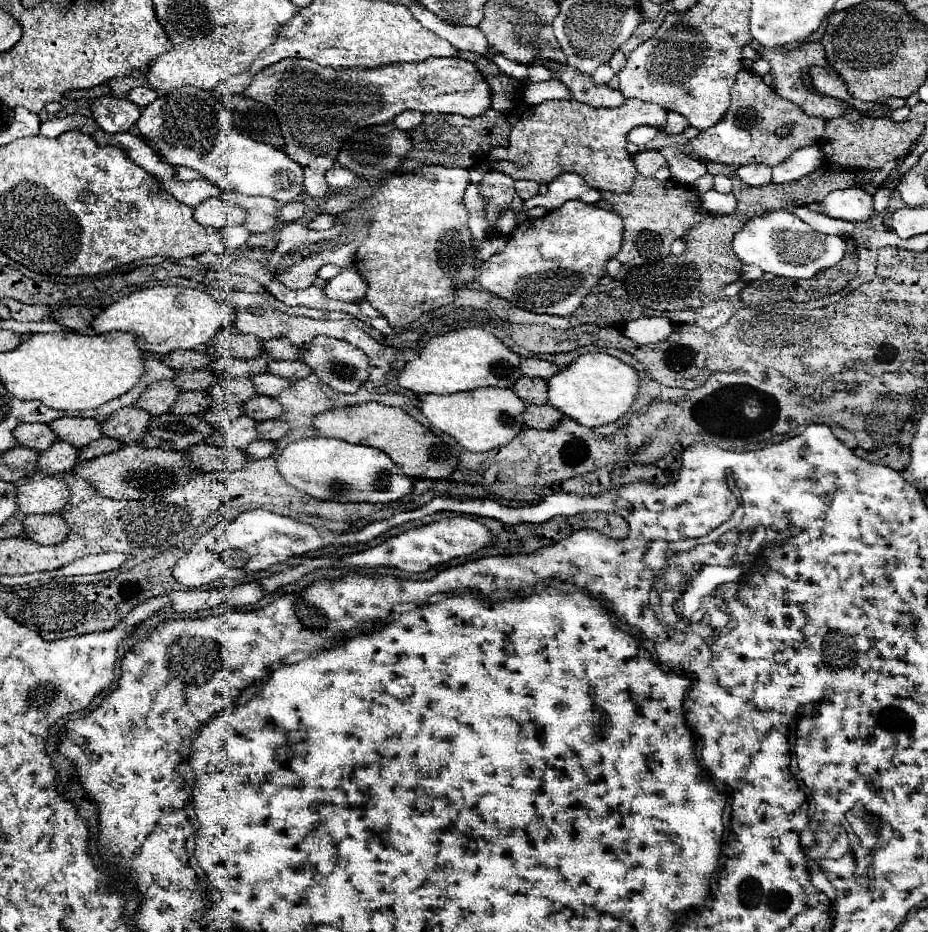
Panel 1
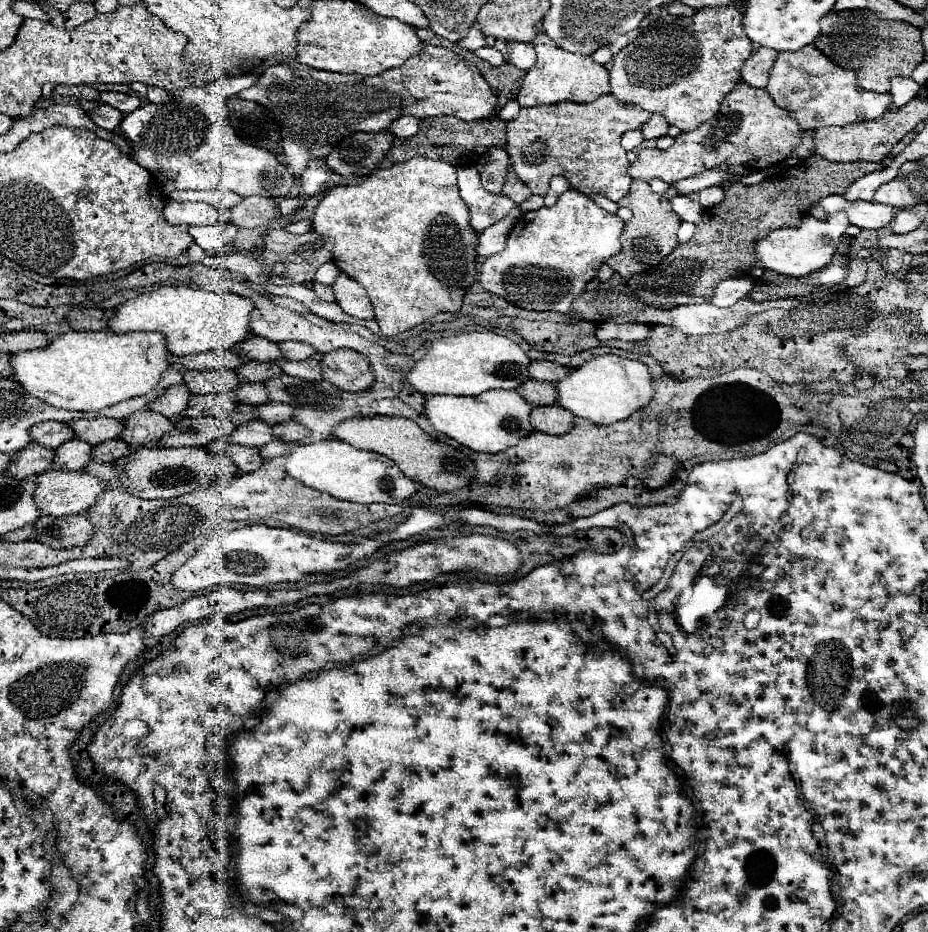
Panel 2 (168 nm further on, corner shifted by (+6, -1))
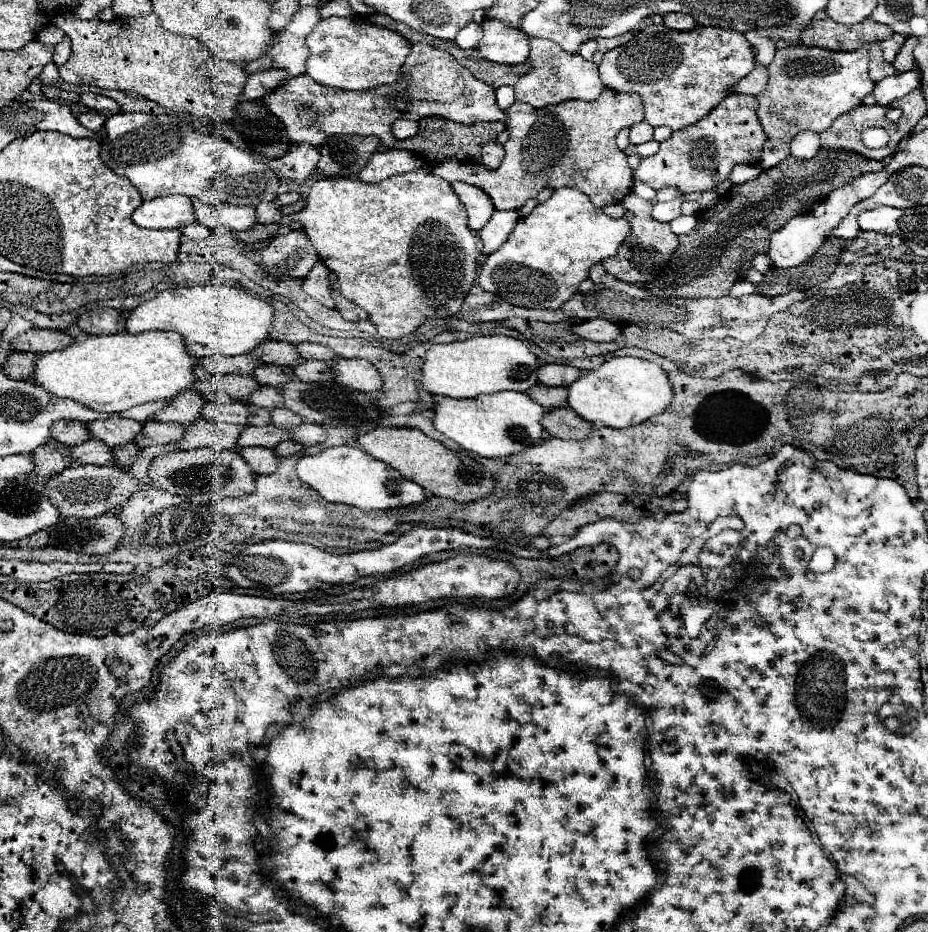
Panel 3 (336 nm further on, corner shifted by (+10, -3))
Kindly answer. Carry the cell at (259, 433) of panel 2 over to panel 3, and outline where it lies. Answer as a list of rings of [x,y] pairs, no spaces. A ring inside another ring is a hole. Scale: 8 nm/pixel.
[[[267,424],[267,426],[245,426],[241,436],[239,436],[239,446],[245,448],[245,446],[263,446],[263,448],[275,448],[279,442],[287,440],[287,432],[273,426],[273,424]]]

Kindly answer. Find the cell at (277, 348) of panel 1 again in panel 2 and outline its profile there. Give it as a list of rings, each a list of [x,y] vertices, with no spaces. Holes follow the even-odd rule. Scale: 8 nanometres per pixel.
[[[281,342],[279,344],[281,352],[283,352],[283,358],[285,360],[307,360],[315,354],[313,348],[309,348],[305,342]]]

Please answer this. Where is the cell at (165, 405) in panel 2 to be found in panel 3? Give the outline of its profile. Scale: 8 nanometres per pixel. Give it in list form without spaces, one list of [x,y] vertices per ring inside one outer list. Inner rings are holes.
[[[189,390],[189,392],[181,392],[181,396],[177,396],[177,400],[169,402],[163,410],[159,410],[155,414],[155,420],[159,422],[179,422],[183,426],[189,426],[193,422],[197,422],[201,418],[201,410],[203,410],[205,400]]]

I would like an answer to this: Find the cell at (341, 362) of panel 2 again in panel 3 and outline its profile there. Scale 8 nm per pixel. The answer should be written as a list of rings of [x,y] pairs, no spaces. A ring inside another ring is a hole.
[[[341,358],[341,360],[333,360],[331,366],[335,370],[337,384],[345,384],[361,392],[373,392],[383,388],[383,376],[377,372],[377,368],[369,360]]]

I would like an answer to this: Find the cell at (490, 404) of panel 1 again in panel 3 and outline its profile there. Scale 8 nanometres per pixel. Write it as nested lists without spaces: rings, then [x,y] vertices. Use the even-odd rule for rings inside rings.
[[[497,392],[489,396],[479,396],[471,400],[455,400],[455,398],[441,398],[435,404],[435,418],[433,424],[435,428],[445,434],[449,440],[457,442],[461,448],[471,450],[479,456],[485,458],[505,458],[511,454],[517,454],[525,450],[527,446],[533,446],[535,442],[543,440],[545,428],[541,426],[541,418],[545,416],[545,408],[539,406],[535,400],[531,400],[527,394],[521,392]]]

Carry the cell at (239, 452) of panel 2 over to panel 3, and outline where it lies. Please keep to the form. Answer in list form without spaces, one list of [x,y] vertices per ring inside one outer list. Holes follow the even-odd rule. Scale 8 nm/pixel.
[[[243,448],[241,456],[245,456],[245,460],[249,462],[249,466],[253,468],[255,474],[273,474],[281,462],[281,458],[269,450],[269,448]]]

